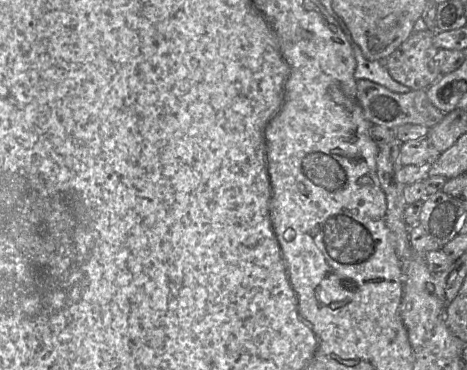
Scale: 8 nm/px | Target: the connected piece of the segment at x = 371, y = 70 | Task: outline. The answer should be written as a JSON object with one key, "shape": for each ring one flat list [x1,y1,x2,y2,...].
{"shape":[[336,16,336,21,343,31,346,39,352,47,354,57,356,59,356,68,354,72,355,78,371,80,379,85,382,85,389,90,397,93,407,93,411,89,396,80,394,80,388,72,385,65,381,64,380,61,371,61,364,57,360,47,353,40,352,35,348,31,340,16]]}

